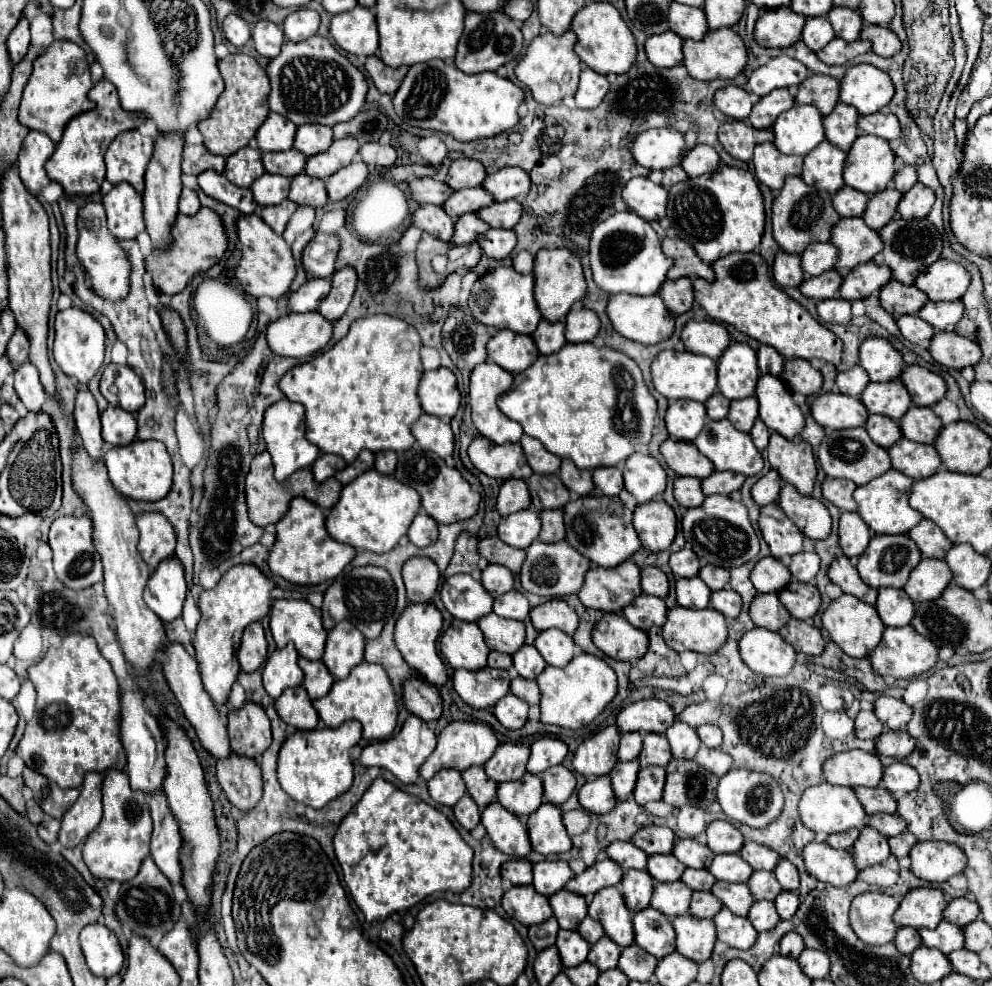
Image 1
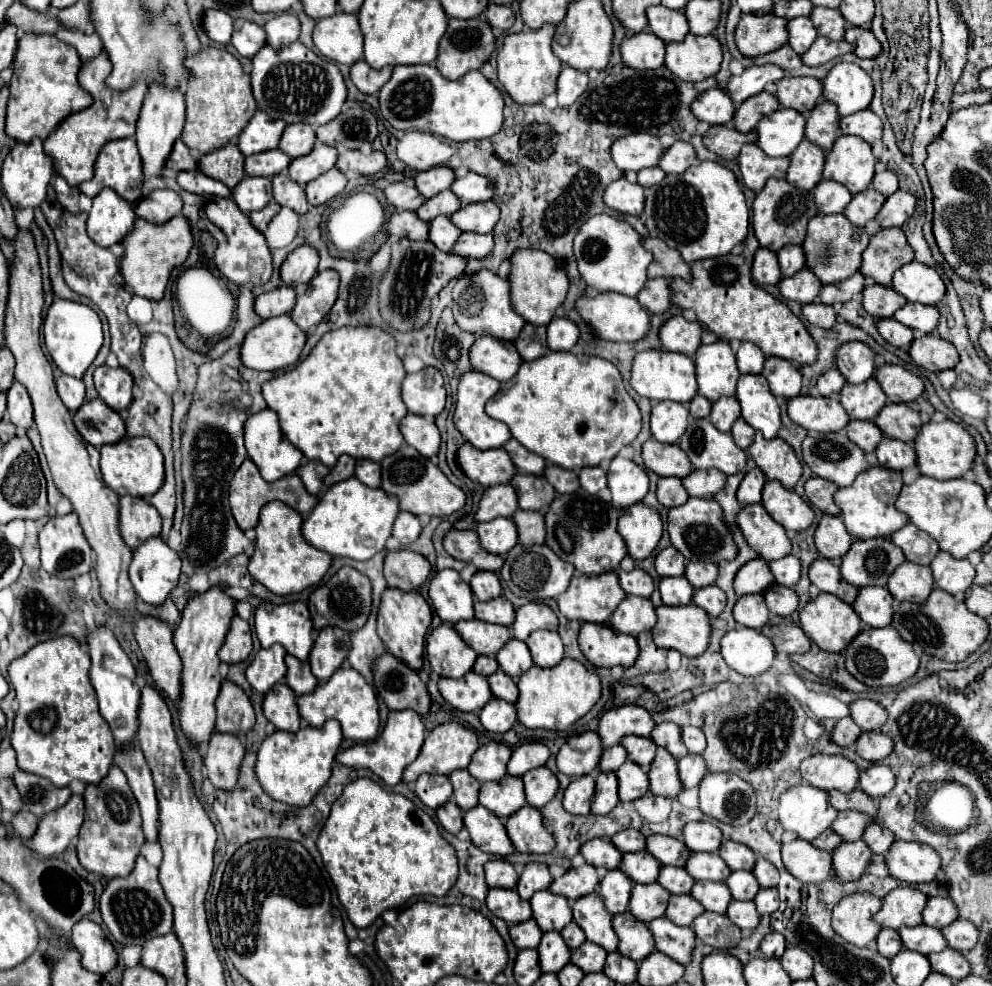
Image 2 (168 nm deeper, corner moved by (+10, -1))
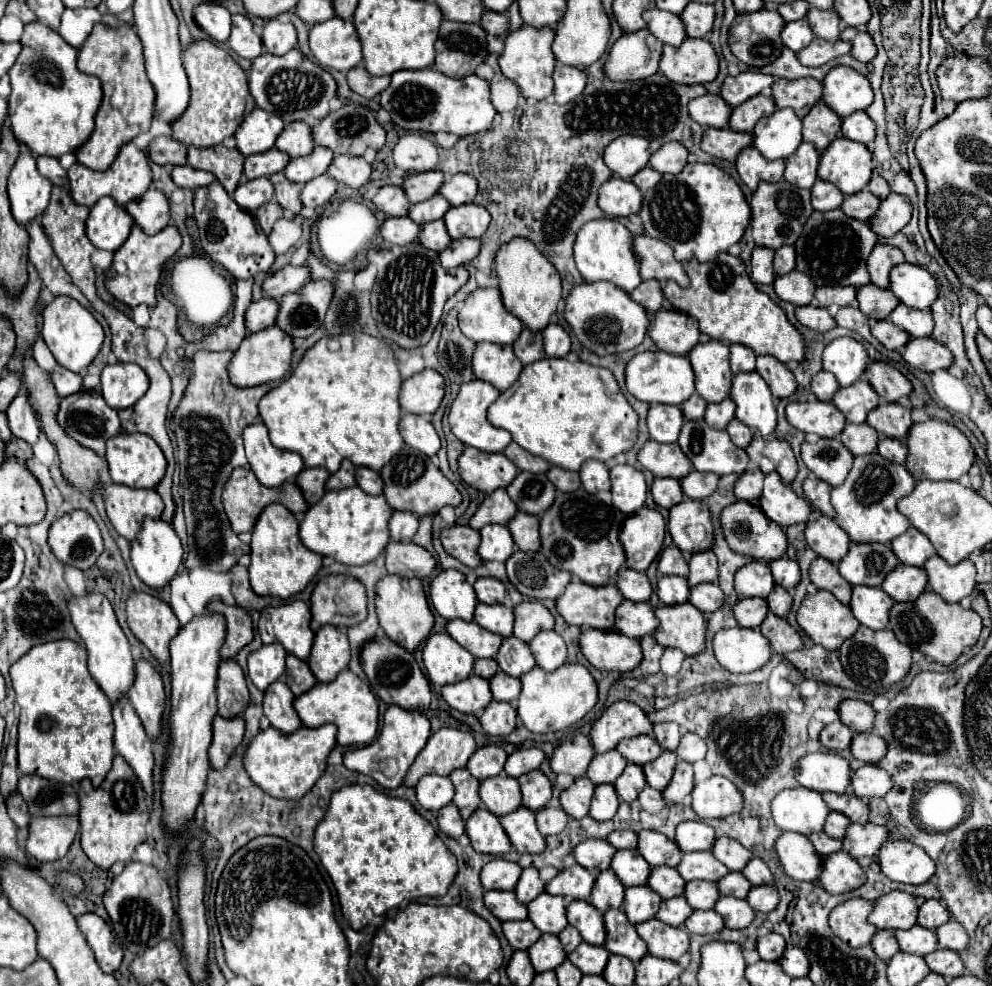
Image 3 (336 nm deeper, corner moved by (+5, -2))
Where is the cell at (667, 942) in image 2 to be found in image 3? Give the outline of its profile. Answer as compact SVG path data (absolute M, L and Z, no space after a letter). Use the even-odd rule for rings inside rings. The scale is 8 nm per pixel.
M650 919L638 923L636 931L646 941L648 953L654 957L678 961L688 951L690 935L684 927L672 927L658 919Z

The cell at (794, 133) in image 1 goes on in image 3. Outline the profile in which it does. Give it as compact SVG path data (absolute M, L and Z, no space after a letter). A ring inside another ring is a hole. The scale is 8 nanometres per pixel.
M776 109L754 127L754 147L766 159L786 159L802 143L802 123L792 109Z

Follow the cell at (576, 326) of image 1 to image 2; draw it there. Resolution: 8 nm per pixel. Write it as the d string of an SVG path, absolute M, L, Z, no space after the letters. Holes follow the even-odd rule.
M553 318L547 326L549 350L571 350L579 340L579 328L569 318Z

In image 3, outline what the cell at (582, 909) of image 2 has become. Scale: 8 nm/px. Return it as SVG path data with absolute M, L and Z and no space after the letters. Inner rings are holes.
M572 901L566 907L566 919L578 929L582 939L590 945L604 945L602 913L586 901Z

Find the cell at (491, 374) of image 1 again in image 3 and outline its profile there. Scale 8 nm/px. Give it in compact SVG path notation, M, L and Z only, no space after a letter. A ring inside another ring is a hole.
M478 379L470 381L470 383L464 383L450 407L450 413L448 413L448 423L450 423L450 429L452 433L456 435L456 439L460 439L464 445L470 445L470 447L476 447L480 451L486 451L486 453L502 453L506 449L506 445L512 441L510 433L504 431L504 429L496 429L488 423L486 419L486 409L498 399L500 391L496 387L492 387L490 383L482 383Z

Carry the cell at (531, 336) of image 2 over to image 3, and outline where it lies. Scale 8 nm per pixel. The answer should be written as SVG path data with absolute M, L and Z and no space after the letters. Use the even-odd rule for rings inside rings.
M522 329L520 337L516 339L516 343L512 345L514 355L522 361L522 365L528 365L532 361L544 359L544 341L542 341L542 333L532 333L530 329Z

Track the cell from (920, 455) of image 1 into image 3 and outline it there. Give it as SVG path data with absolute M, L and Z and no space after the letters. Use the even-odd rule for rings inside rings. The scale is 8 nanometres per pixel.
M882 437L878 441L878 453L888 459L888 461L894 461L894 463L900 463L904 465L906 457L908 457L908 447L906 447L906 441L898 441L898 439L886 439Z

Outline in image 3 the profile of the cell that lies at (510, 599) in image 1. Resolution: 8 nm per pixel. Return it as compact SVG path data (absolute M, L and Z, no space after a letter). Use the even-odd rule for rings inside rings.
M478 603L474 621L492 633L498 633L500 637L510 637L512 625L514 625L514 613L512 613L512 609L508 609L504 605Z

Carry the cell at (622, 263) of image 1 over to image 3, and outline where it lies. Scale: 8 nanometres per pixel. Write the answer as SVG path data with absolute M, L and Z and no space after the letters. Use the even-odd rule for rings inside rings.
M598 219L598 221L586 223L578 231L578 237L574 243L574 259L582 279L588 283L610 281L630 293L642 281L638 273L638 257L634 255L634 249L632 249L632 235L618 219Z

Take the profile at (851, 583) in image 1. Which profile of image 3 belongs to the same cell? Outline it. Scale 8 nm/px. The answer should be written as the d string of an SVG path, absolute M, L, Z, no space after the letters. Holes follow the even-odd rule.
M818 557L812 561L810 569L808 569L810 581L818 587L818 589L826 589L830 593L834 593L834 597L842 603L850 603L850 595L852 595L852 585L846 583L846 579L842 579L842 575L838 573L836 565Z

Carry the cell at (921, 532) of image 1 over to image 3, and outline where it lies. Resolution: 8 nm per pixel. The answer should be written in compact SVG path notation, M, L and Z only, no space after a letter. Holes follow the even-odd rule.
M910 527L904 535L900 535L892 541L892 551L904 565L916 565L916 567L922 567L926 563L926 559L936 555L928 537L922 535L914 527Z

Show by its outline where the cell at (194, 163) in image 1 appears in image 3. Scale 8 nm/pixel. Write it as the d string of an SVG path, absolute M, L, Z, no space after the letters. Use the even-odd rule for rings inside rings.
M156 137L148 147L148 155L158 165L184 165L186 163L186 145L174 137Z

